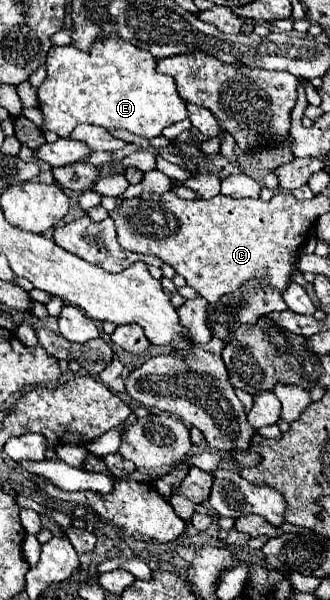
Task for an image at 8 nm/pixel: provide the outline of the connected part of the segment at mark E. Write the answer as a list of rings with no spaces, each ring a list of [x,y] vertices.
[[[119,39],[97,41],[89,51],[79,51],[71,45],[51,47],[47,53],[47,77],[37,89],[39,109],[45,115],[43,131],[53,131],[59,137],[67,137],[79,123],[99,125],[105,129],[127,129],[139,137],[151,139],[161,135],[161,131],[181,119],[187,119],[187,107],[177,95],[175,81],[169,75],[155,71],[155,57],[149,51],[137,49],[131,43]]]

